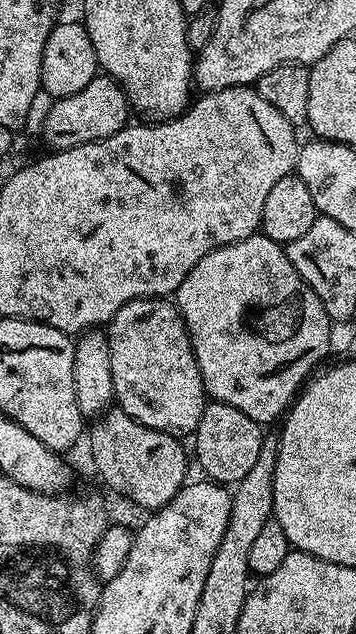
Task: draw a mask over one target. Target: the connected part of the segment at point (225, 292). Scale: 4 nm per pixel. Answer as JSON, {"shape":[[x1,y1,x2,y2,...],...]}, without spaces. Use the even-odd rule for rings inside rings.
{"shape":[[260,231,203,255,178,287,175,304,189,332,206,394,235,407,235,411,243,411,247,419,255,419,262,427,268,427,288,410,329,349,331,322,323,303,319,303,319,295,291,267,285,245]]}

